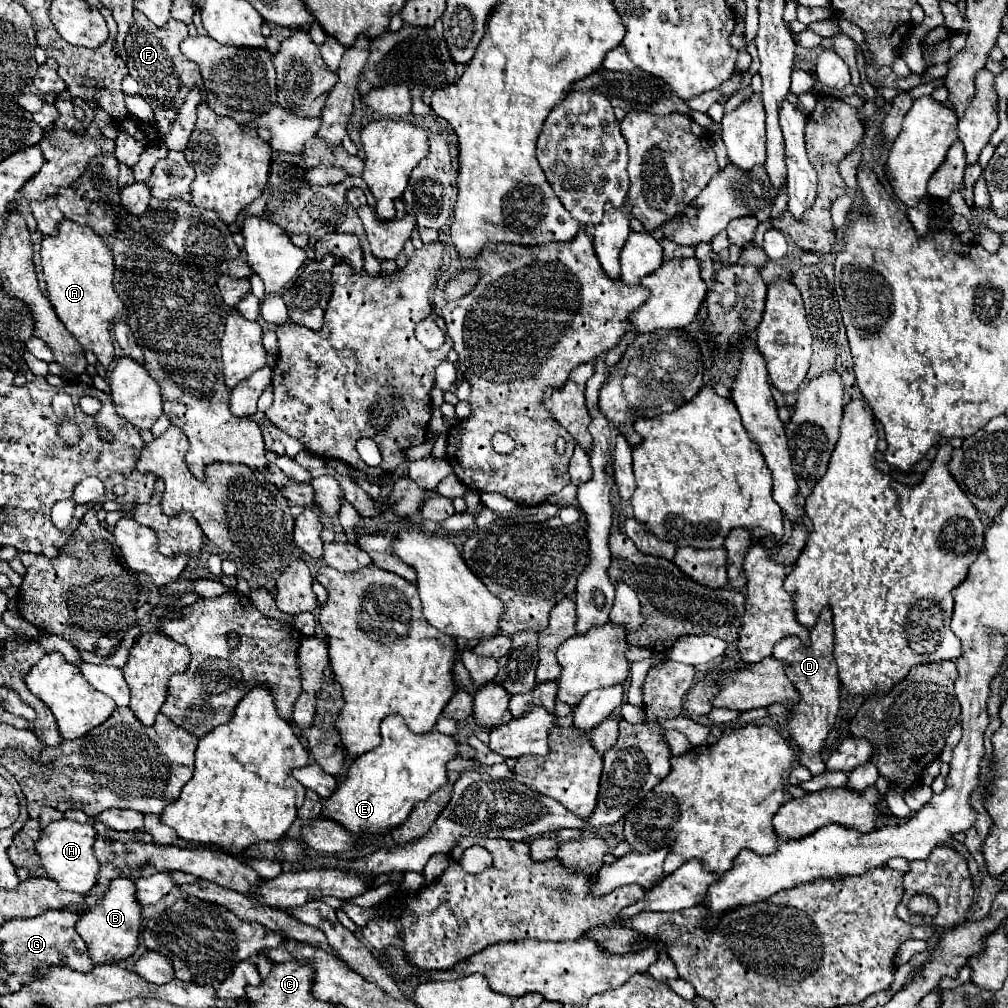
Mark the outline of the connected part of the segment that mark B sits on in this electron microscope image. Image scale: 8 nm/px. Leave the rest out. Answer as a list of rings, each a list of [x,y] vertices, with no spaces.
[[[115,878],[111,880],[107,892],[103,894],[103,898],[97,902],[97,906],[89,912],[85,912],[81,916],[81,920],[77,922],[77,932],[81,934],[81,938],[87,948],[89,954],[93,958],[95,964],[107,964],[113,960],[123,960],[129,958],[139,944],[139,930],[141,930],[141,904],[135,898],[137,890],[135,890],[135,880],[133,878]]]

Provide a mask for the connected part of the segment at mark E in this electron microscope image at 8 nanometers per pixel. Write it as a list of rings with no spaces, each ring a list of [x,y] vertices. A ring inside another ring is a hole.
[[[387,716],[381,722],[381,746],[357,756],[333,796],[323,800],[323,814],[351,832],[377,836],[403,824],[413,806],[447,782],[447,762],[459,756],[459,744],[453,736],[441,732],[415,734],[407,728],[403,716]]]

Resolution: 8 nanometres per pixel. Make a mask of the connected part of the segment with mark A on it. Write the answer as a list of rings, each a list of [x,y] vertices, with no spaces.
[[[65,218],[59,222],[57,236],[43,238],[41,266],[55,314],[65,324],[65,328],[77,338],[77,342],[85,350],[91,350],[99,358],[99,362],[107,368],[113,360],[111,320],[121,316],[123,312],[123,302],[113,290],[111,248],[89,226],[81,226]]]

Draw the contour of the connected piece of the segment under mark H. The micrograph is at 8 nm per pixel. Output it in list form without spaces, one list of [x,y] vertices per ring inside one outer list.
[[[55,820],[51,822],[37,842],[37,852],[41,856],[41,866],[45,868],[47,876],[53,878],[63,890],[77,892],[77,894],[89,894],[89,890],[97,884],[99,878],[99,860],[93,854],[93,844],[97,840],[97,830],[93,828],[93,822],[73,822],[73,820]]]

